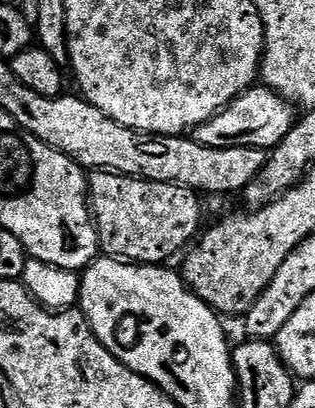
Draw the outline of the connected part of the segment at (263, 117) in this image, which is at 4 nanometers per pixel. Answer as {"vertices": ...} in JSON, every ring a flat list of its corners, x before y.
{"vertices":[[255,86,237,96,228,107,220,110,211,120,195,128,192,139,200,146,231,148,232,146,252,146,272,150,284,142,296,121,295,105,285,100,265,86]]}

